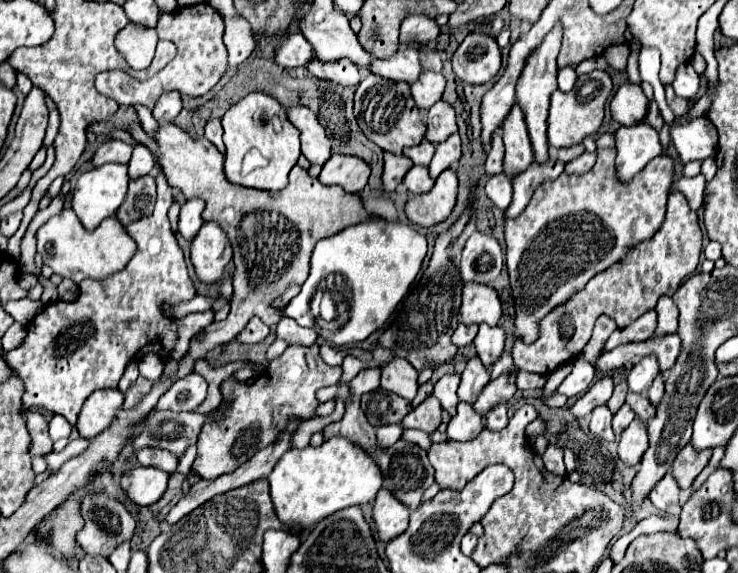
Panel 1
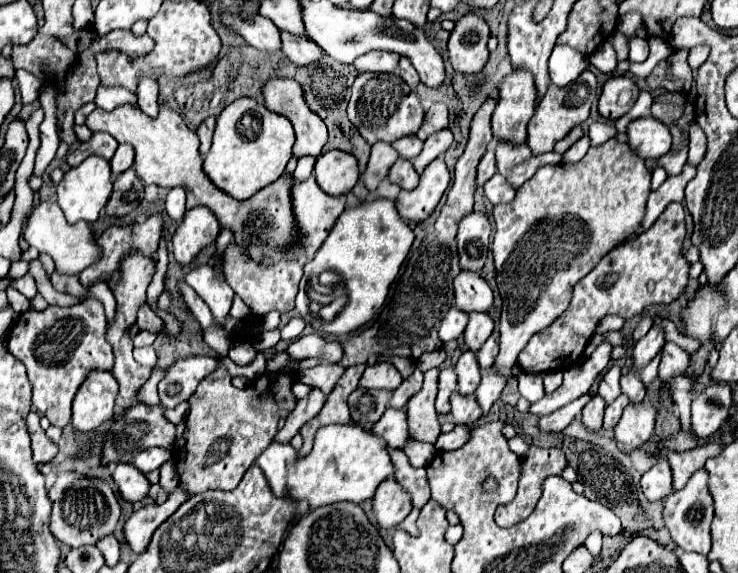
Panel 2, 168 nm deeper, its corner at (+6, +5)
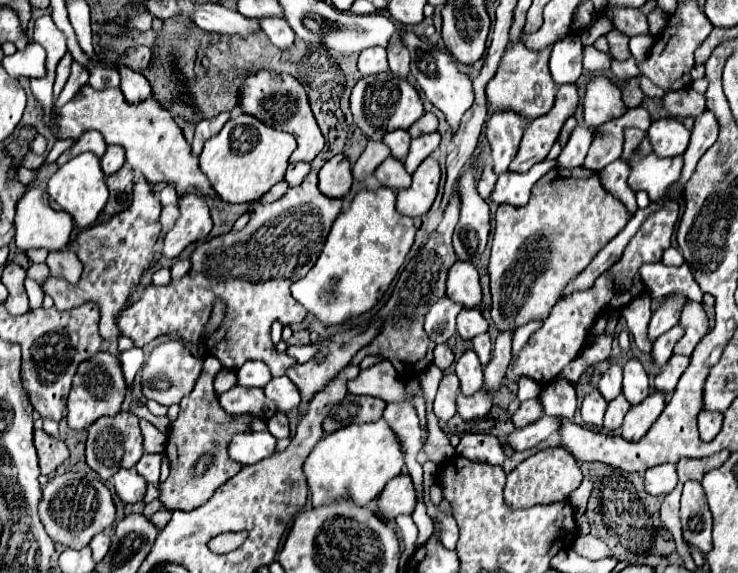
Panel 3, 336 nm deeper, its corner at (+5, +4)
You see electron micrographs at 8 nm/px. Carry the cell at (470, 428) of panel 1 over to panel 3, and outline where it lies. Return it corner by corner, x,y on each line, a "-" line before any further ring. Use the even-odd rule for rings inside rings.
477,391
475,395
471,397
465,397
463,393
457,395
457,413
465,419
465,421
471,421
471,419
481,419
489,413
491,409
491,395
487,391

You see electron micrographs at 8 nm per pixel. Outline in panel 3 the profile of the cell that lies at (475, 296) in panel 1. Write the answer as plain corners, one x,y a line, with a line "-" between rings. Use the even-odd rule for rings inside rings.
457,261
449,269
447,277
447,297
463,307
477,307
481,303
479,273
471,261

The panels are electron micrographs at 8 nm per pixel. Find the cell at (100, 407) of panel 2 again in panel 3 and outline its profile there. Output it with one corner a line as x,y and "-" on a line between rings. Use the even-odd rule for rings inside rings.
99,351
91,359
83,361
77,367
77,373
73,377
73,389
67,399
67,423
71,429
87,429
93,421
105,415
115,415
121,411
121,403
125,399
127,385
121,371
121,359
113,357
107,351

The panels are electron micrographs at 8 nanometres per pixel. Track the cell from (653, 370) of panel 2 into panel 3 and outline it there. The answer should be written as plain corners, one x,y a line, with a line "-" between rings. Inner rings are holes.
677,323
673,329
669,329
667,333
663,333
661,337
657,337
657,341
655,341
655,345
653,345
653,353
651,353
653,363
655,363
657,367
663,367
663,365
669,361
669,357
673,355
675,343
677,343
683,335
685,335
685,329
681,327
681,323

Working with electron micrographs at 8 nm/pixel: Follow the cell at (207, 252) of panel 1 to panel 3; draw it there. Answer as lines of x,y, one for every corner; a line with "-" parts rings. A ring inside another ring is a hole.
185,193
179,197
179,217
173,229
165,235
163,255
175,259
189,243
201,241
209,235
213,223
209,217
209,207
197,193

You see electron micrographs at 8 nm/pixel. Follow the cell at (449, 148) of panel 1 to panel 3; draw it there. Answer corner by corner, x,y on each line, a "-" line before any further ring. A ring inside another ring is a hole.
435,131
435,133
429,133
425,137
417,137
411,141
411,147
409,147
409,153
405,157
405,169
407,173
413,173
417,169
417,165
427,157
431,155
433,149
439,147
439,141
441,141
441,135

